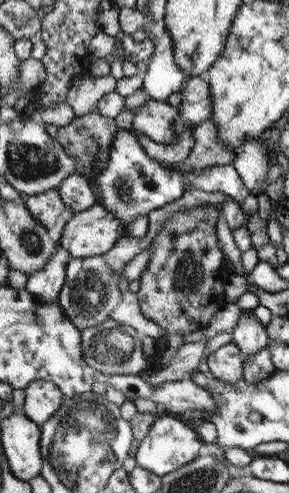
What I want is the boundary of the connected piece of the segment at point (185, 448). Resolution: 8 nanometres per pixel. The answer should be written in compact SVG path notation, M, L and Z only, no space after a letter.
M167 412L160 419L155 420L148 435L140 441L135 459L138 466L153 472L156 476L164 476L194 461L198 457L200 446L202 442L198 440L198 434L192 428L188 428L182 420L168 416Z

